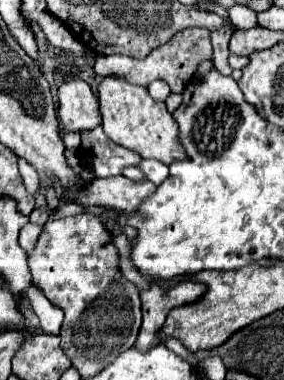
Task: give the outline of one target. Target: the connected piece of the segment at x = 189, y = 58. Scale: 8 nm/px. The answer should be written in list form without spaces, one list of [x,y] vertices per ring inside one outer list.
[[[186,29],[186,31],[180,31],[166,45],[154,49],[142,61],[140,59],[138,61],[130,59],[128,55],[108,55],[108,57],[106,55],[98,55],[94,71],[100,77],[116,75],[116,77],[124,77],[126,81],[138,83],[138,85],[144,85],[144,87],[150,85],[154,79],[164,79],[170,85],[172,93],[182,93],[186,83],[192,79],[198,63],[212,57],[212,45],[210,45],[208,33],[210,31],[206,31],[206,29]]]

